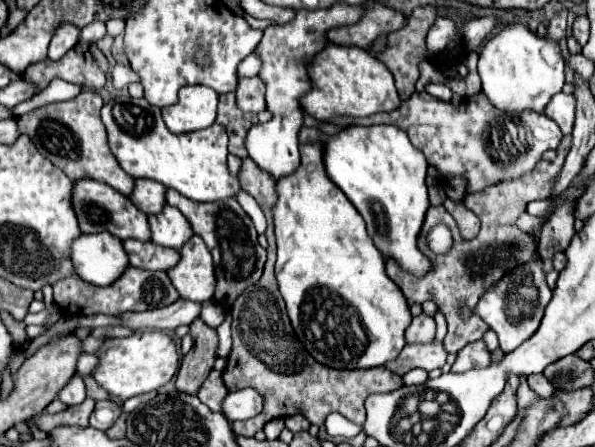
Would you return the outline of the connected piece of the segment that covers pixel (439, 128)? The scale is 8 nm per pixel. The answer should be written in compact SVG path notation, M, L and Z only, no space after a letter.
M426 91L410 95L406 101L400 103L398 109L388 113L376 113L370 117L336 117L328 123L348 127L348 125L398 125L404 129L412 141L412 145L424 153L430 167L434 167L444 179L450 177L464 177L466 191L478 193L484 187L518 179L520 175L532 171L542 155L550 149L556 149L562 133L560 127L544 113L536 111L520 111L520 115L508 115L488 103L484 93L476 93L472 97L462 99L458 107L452 101L442 101Z

